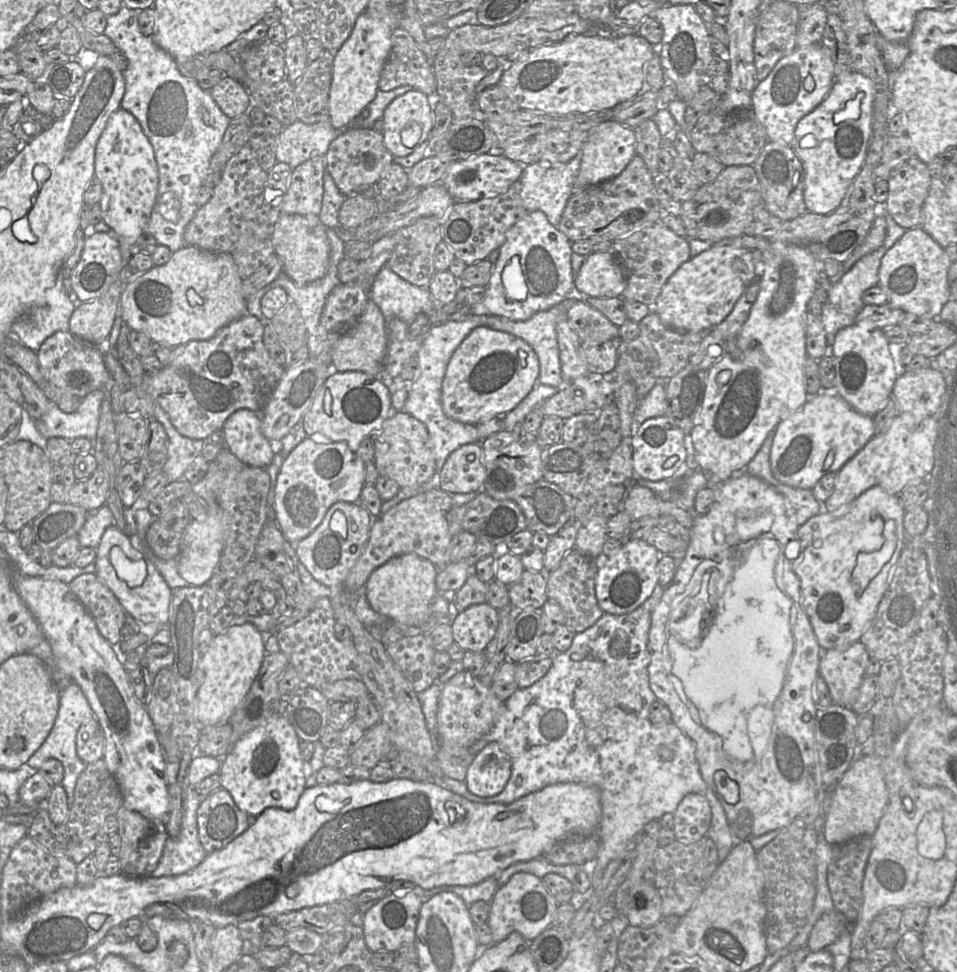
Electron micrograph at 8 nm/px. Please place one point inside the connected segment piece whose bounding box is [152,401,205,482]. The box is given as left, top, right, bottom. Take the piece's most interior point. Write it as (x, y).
(181, 452)

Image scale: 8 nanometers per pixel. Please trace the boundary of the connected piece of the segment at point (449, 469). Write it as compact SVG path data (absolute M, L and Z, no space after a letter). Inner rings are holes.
M469 443L454 450L437 474L437 487L453 495L478 493L483 489L486 471L481 443Z

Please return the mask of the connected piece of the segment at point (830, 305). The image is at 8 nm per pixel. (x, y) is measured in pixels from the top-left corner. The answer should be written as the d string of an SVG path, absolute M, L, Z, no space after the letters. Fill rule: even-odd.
M876 203L876 216L877 215L885 215L886 217L887 233L884 243L877 250L860 258L848 272L846 272L837 282L833 283L828 292L828 300L823 304L823 311L820 319L826 331L829 353L836 334L841 329L855 324L856 317L864 306L862 300L863 294L879 282L879 269L882 258L906 231L887 213L885 205L878 205Z

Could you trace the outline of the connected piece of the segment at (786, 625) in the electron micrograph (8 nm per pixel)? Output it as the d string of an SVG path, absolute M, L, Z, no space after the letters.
M770 534L757 539L744 562L735 569L716 606L714 617L697 647L687 646L680 636L673 634L672 628L669 630L672 676L680 680L688 700L699 712L698 718L709 732L722 738L724 752L732 758L728 762L748 763L754 760L748 731L749 713L755 706L772 706L777 700L783 689L787 667L794 650L790 616L795 608L776 582L778 552L777 541Z

